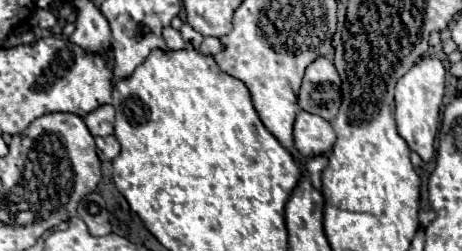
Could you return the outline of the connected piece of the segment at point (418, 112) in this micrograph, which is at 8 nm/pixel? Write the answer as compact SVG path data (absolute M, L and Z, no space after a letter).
M437 58L419 60L395 88L395 120L399 136L409 144L413 152L421 156L423 162L431 162L435 154L435 134L441 126L441 104L445 88L445 68Z

